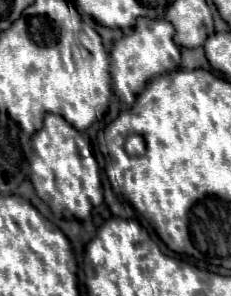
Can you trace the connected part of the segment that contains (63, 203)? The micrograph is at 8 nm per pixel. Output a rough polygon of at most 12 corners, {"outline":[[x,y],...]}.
{"outline":[[60,115],[32,137],[30,181],[65,219],[103,203],[88,138]]}

